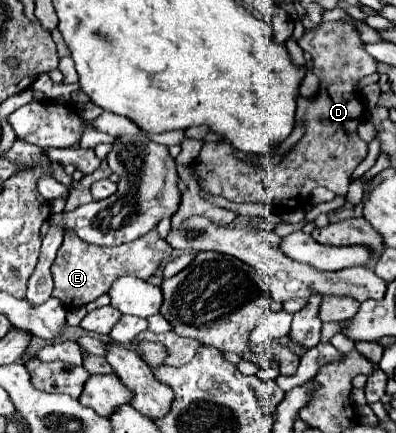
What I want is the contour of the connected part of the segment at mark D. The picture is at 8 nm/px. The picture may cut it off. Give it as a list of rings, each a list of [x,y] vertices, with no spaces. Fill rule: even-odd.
[[[348,21],[320,23],[314,29],[304,31],[298,45],[314,57],[312,73],[320,79],[316,97],[298,97],[296,121],[306,121],[306,135],[276,169],[256,169],[254,165],[234,157],[234,149],[226,141],[204,145],[190,169],[196,175],[200,189],[208,195],[220,195],[234,203],[288,199],[288,207],[302,207],[308,203],[310,191],[318,185],[328,187],[336,195],[346,195],[354,169],[368,153],[368,145],[358,137],[358,125],[360,119],[364,119],[364,105],[360,95],[356,95],[356,83],[364,75],[376,71],[376,61],[362,49],[364,43],[360,41],[354,25]]]

